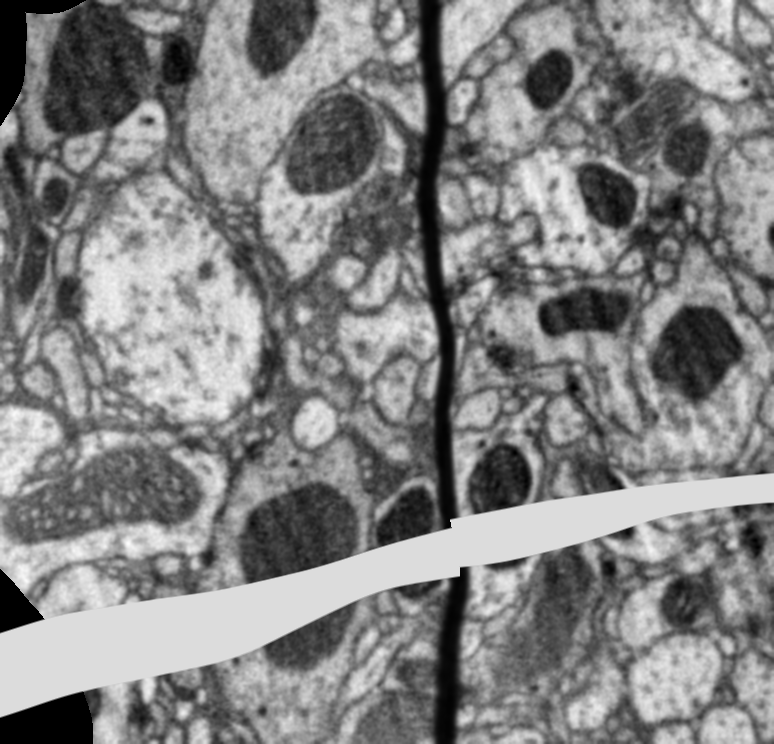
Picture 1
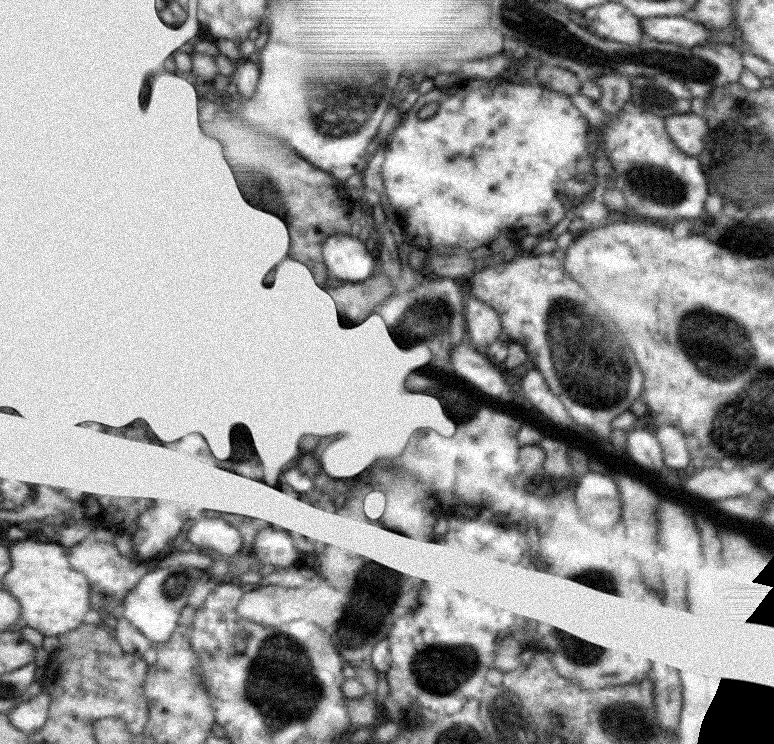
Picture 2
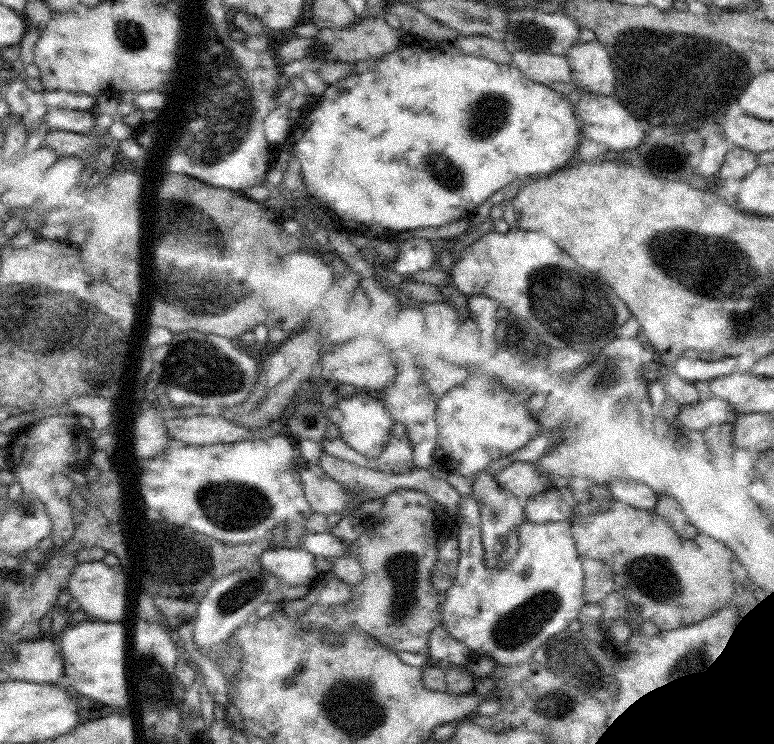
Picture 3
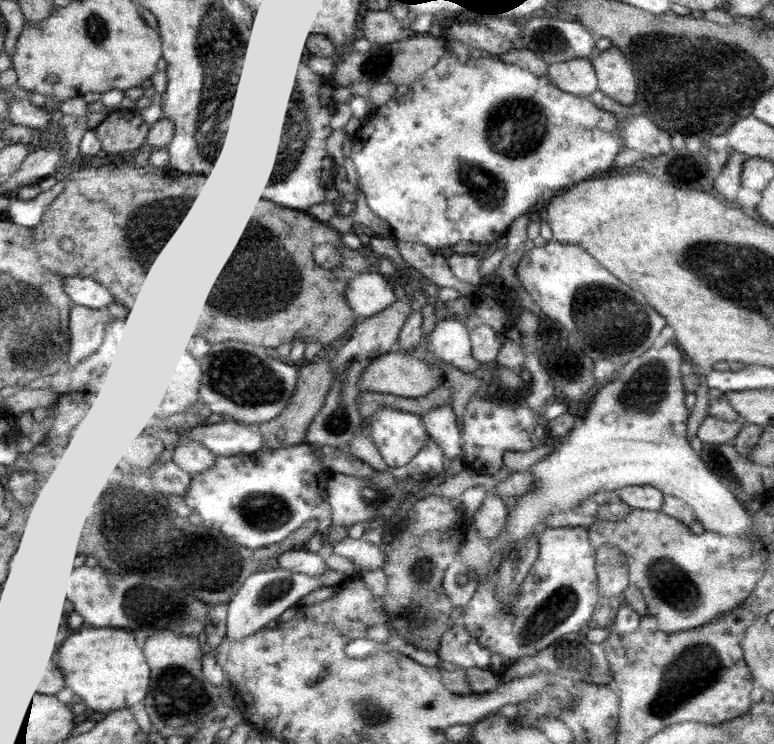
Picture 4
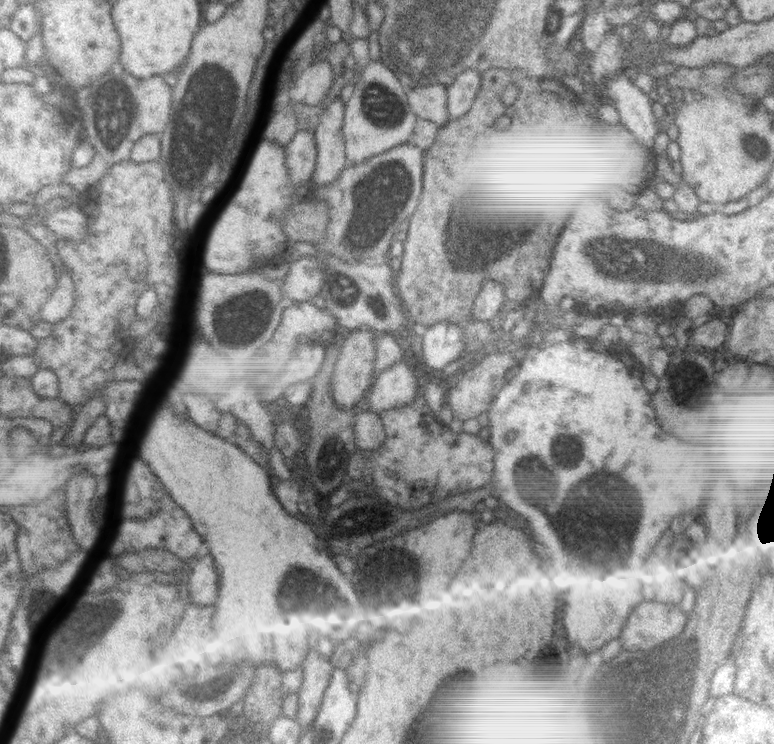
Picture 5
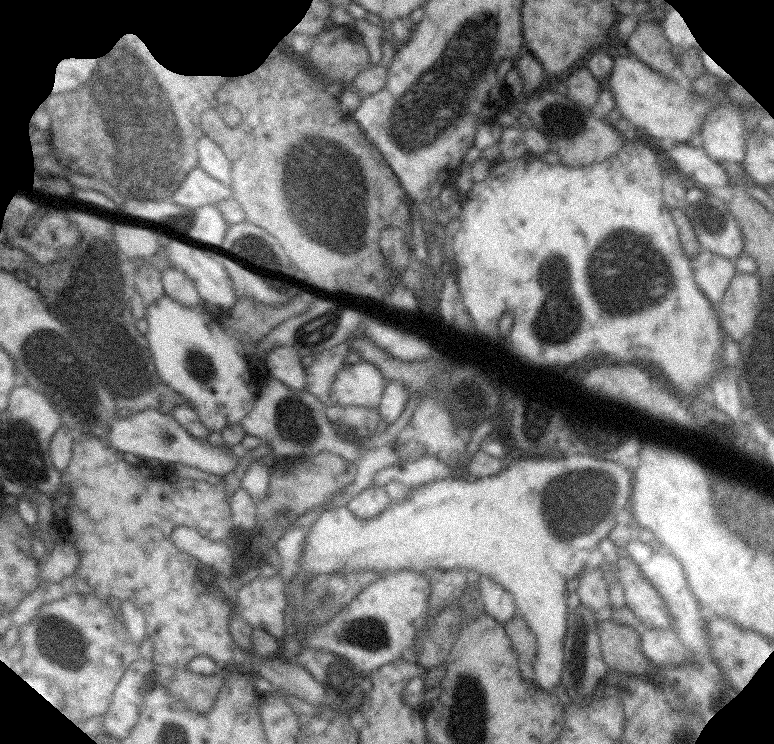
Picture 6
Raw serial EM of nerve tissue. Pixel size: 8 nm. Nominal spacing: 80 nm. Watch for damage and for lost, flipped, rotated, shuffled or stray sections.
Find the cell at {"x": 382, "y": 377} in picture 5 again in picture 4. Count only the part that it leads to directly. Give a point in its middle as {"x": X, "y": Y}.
{"x": 449, "y": 341}

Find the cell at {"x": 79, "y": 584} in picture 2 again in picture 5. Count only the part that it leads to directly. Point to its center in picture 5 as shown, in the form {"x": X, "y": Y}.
{"x": 156, "y": 22}

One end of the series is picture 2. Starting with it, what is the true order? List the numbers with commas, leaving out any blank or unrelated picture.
2, 1, 3, 4, 6, 5

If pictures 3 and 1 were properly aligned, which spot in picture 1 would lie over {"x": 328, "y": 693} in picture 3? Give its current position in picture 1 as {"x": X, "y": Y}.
{"x": 689, "y": 379}

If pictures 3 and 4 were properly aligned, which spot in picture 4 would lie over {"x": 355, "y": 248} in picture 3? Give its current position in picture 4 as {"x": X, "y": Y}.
{"x": 410, "y": 264}

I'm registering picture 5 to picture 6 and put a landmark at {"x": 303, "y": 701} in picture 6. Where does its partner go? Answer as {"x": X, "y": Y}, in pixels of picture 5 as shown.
{"x": 63, "y": 490}

